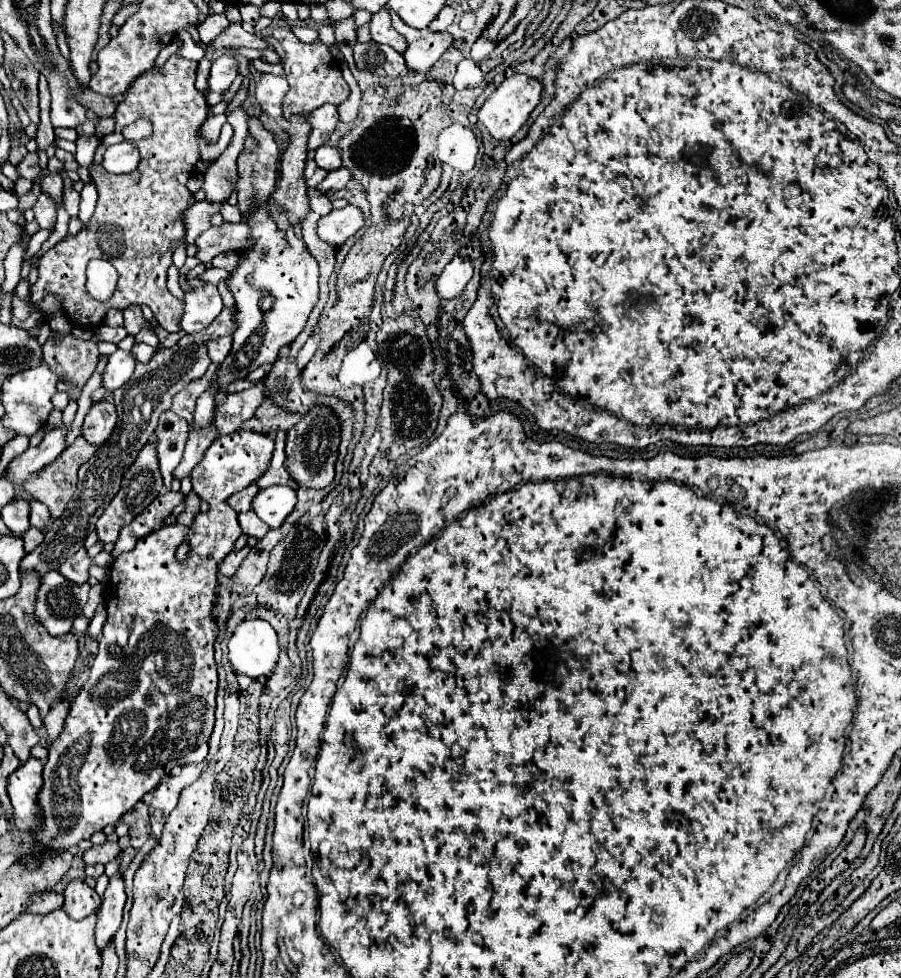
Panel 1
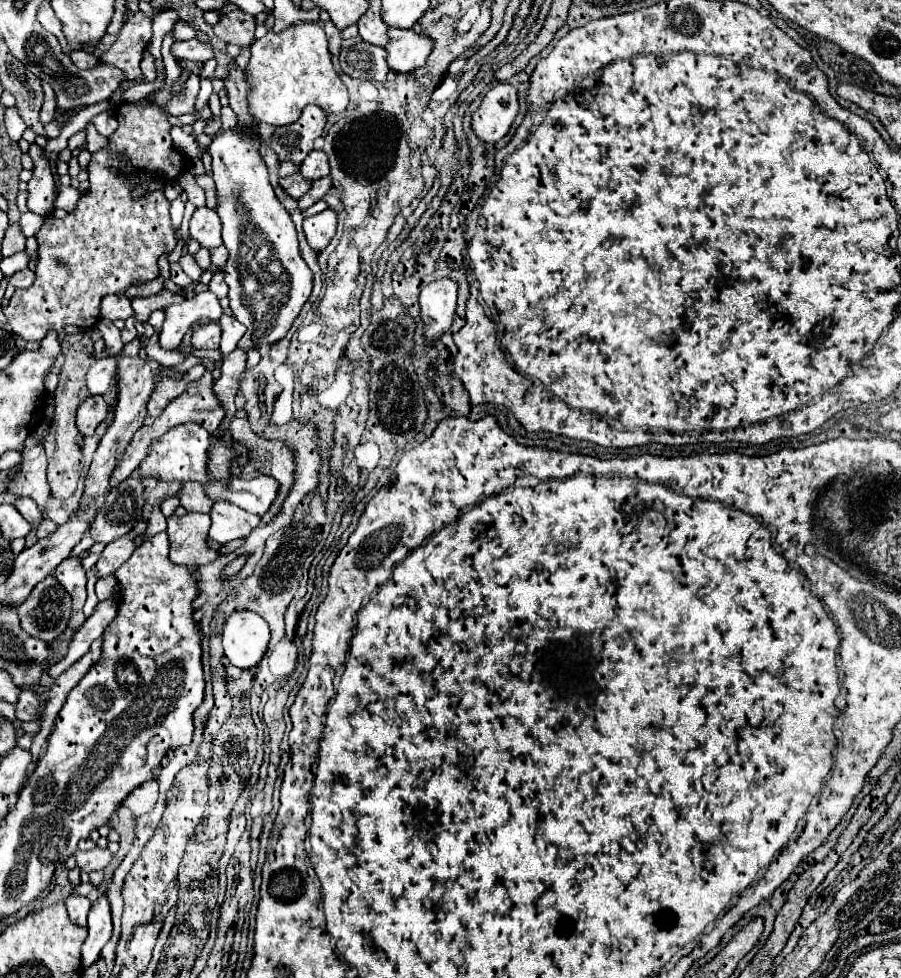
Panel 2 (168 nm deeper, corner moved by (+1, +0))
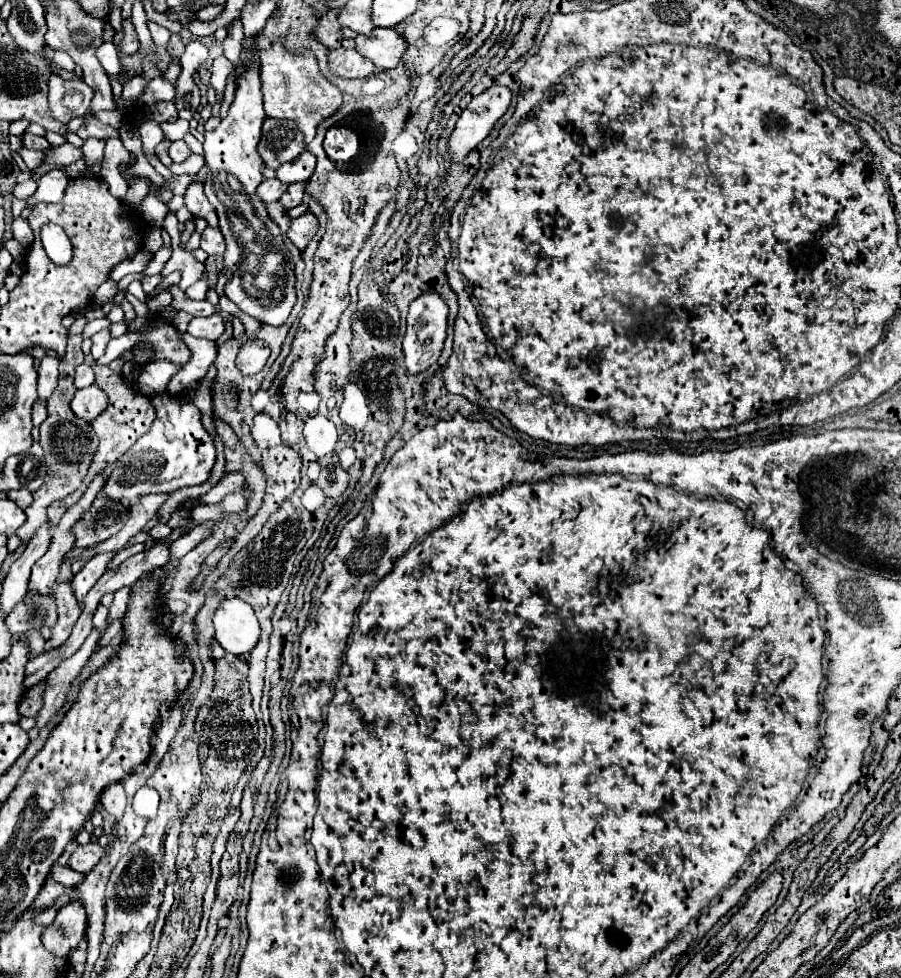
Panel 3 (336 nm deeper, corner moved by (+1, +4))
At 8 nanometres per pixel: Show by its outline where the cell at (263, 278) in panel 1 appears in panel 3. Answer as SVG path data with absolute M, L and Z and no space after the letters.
M254 36L244 38L242 46L244 50L240 64L246 68L246 72L236 78L234 102L226 118L222 118L222 122L212 132L204 132L204 154L210 168L204 182L204 192L218 214L220 230L226 238L224 264L232 270L232 280L224 286L226 296L242 312L254 316L258 322L280 326L286 322L296 302L294 262L286 250L280 228L270 220L260 198L256 198L256 186L264 180L256 146L260 142L266 114L260 98L260 50L254 46Z

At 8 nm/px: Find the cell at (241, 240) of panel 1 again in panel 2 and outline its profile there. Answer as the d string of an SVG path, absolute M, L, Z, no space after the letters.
M196 208L190 220L190 236L192 240L200 242L202 248L208 248L208 250L222 246L218 214L210 208Z

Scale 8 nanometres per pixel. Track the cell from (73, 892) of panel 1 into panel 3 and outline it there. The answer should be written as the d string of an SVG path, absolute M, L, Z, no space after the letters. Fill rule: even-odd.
M68 902L62 906L54 918L54 922L44 930L42 944L60 958L68 958L68 954L80 944L84 938L84 908L80 902ZM60 934L60 940L56 940Z

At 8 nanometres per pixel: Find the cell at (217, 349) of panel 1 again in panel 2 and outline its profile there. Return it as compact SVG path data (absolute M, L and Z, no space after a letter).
M210 322L202 328L198 328L192 334L192 346L194 348L212 348L212 350L216 350L220 346L220 326L216 322Z

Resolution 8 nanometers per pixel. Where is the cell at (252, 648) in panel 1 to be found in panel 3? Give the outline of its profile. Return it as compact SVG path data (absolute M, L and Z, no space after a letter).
M240 598L222 600L214 612L214 638L230 654L250 652L260 636L260 626L250 604Z

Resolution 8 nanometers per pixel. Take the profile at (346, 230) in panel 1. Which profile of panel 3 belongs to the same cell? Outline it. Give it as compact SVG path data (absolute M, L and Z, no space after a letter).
M306 212L306 214L302 214L290 222L288 238L302 252L316 232L318 232L318 220L310 212Z

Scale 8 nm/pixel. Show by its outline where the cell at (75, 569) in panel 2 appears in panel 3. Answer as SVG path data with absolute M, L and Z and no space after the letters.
M70 582L58 584L54 598L56 598L56 608L58 608L58 620L50 628L52 634L50 634L50 638L46 640L46 646L44 646L46 652L62 646L68 640L68 636L70 636L70 632L72 632L78 616L80 616L80 608L78 608L78 602L72 594Z

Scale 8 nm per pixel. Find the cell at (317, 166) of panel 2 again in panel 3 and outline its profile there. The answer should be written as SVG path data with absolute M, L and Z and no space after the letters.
M304 150L296 160L286 162L280 168L276 168L276 178L280 178L280 182L286 182L286 184L306 182L312 176L314 166L316 166L314 156Z

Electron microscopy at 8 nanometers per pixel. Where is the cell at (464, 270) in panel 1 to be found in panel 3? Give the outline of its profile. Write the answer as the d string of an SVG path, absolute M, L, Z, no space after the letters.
M426 292L420 298L416 298L410 304L410 312L408 312L408 320L406 320L406 334L402 340L402 352L404 352L404 364L406 364L406 372L418 374L424 372L428 366L432 366L444 346L444 338L446 338L446 322L448 322L448 306L444 304L444 300L438 294Z

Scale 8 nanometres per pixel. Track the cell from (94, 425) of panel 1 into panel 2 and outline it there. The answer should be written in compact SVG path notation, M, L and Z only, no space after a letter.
M88 396L80 408L78 408L78 416L76 416L76 424L82 436L94 436L98 424L102 420L106 420L108 416L108 404L104 400L104 396Z

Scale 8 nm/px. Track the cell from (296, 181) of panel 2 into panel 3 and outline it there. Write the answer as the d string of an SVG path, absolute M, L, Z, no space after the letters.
M278 178L264 180L264 182L256 188L256 196L258 196L264 204L270 204L270 202L276 202L276 200L280 198L280 194L284 194L286 188L288 188L288 184L280 182Z

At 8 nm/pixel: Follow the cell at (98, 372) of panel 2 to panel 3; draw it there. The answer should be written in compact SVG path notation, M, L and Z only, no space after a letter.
M80 364L76 368L76 376L74 376L74 386L76 388L86 388L94 384L94 370L90 364Z

